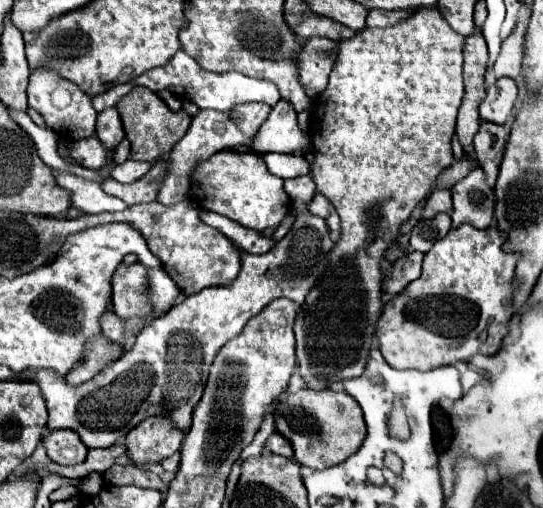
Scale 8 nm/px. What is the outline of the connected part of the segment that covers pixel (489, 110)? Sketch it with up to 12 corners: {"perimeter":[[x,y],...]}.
{"perimeter":[[499,78],[479,106],[481,118],[505,124],[517,100],[513,78]]}

